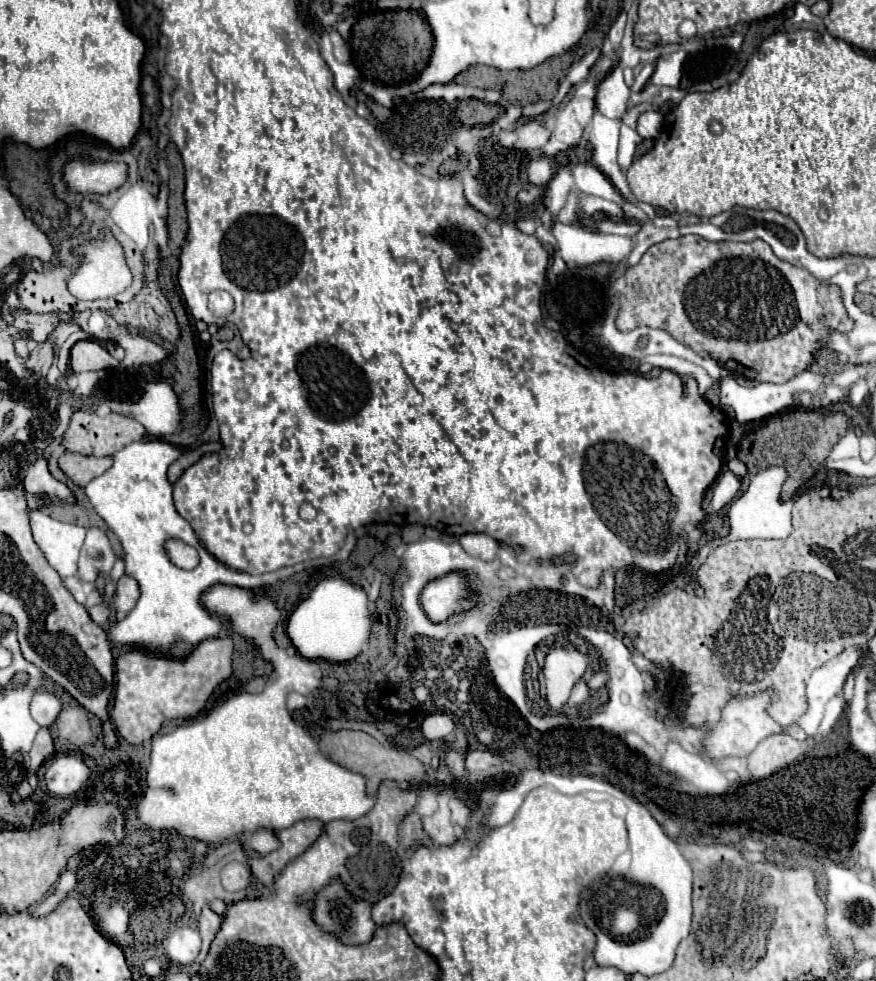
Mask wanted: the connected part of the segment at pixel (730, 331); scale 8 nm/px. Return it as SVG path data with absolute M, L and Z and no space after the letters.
M683 236L683 238L677 238L677 240L665 240L661 244L651 246L637 266L629 268L621 278L617 278L617 280L611 282L609 296L613 298L615 294L619 296L619 304L621 304L621 314L617 318L617 328L619 330L633 330L633 328L637 328L641 324L653 326L653 328L661 328L661 330L673 334L675 338L679 338L681 342L685 342L687 346L691 346L695 352L705 354L705 356L717 360L727 370L735 372L739 376L747 374L747 378L753 378L753 380L759 380L759 382L775 382L775 384L777 382L787 382L795 374L807 370L807 366L811 362L815 362L813 352L819 346L817 340L825 338L829 334L829 330L847 332L853 326L853 322L849 320L849 316L847 316L847 312L843 308L839 290L835 286L827 286L827 284L819 282L817 278L813 278L803 268L797 268L793 264L785 264L785 262L777 260L777 256L773 256L771 248L763 240L755 240L751 244L741 244L741 242L707 242L707 240L699 238L699 236Z

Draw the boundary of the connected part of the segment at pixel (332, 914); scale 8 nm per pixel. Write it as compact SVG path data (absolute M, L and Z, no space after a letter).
M333 882L315 896L315 922L345 944L365 944L373 936L371 906L353 900L341 882Z

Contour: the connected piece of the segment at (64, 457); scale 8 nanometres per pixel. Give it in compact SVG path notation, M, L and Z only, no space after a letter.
M65 452L59 456L59 468L65 472L69 480L73 480L77 486L85 488L89 480L95 476L101 476L105 468L109 468L109 458L93 458L93 456L81 456L73 452Z

